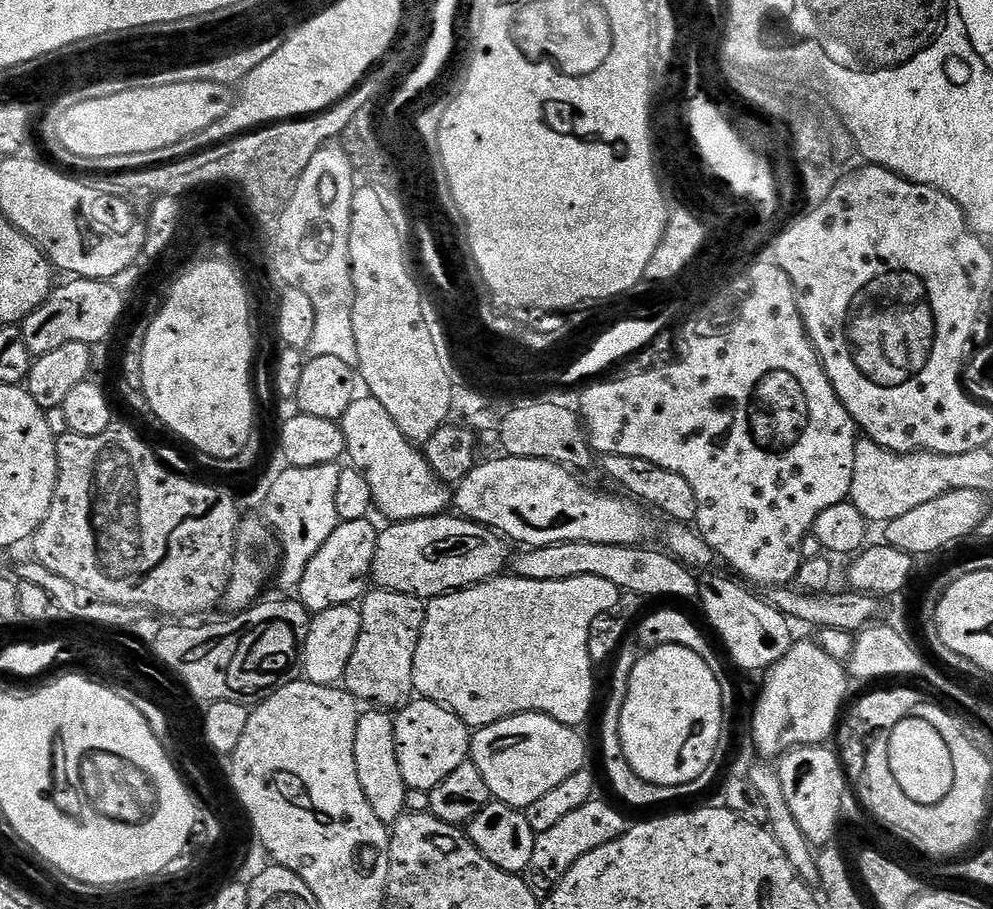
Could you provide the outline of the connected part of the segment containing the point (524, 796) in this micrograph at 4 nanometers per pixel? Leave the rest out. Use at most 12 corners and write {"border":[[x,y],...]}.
{"border":[[523,712],[471,733],[493,801],[523,810],[585,767],[575,727]]}

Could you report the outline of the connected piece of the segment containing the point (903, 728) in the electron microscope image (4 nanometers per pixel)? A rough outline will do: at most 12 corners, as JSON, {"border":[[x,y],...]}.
{"border":[[901,718],[886,736],[902,794],[930,806],[956,769],[929,719]]}

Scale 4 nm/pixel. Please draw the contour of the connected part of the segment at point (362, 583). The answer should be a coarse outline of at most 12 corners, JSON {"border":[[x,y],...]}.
{"border":[[341,520],[302,574],[309,614],[365,595],[378,528]]}

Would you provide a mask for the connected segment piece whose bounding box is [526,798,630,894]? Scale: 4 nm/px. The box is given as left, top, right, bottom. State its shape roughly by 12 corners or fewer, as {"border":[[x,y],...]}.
{"border":[[593,798],[536,833],[526,879],[551,893],[630,820]]}

